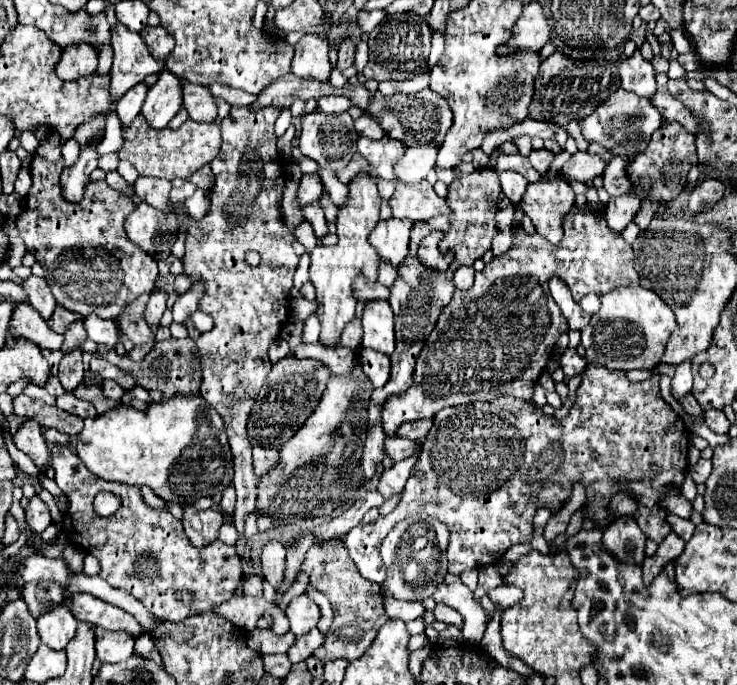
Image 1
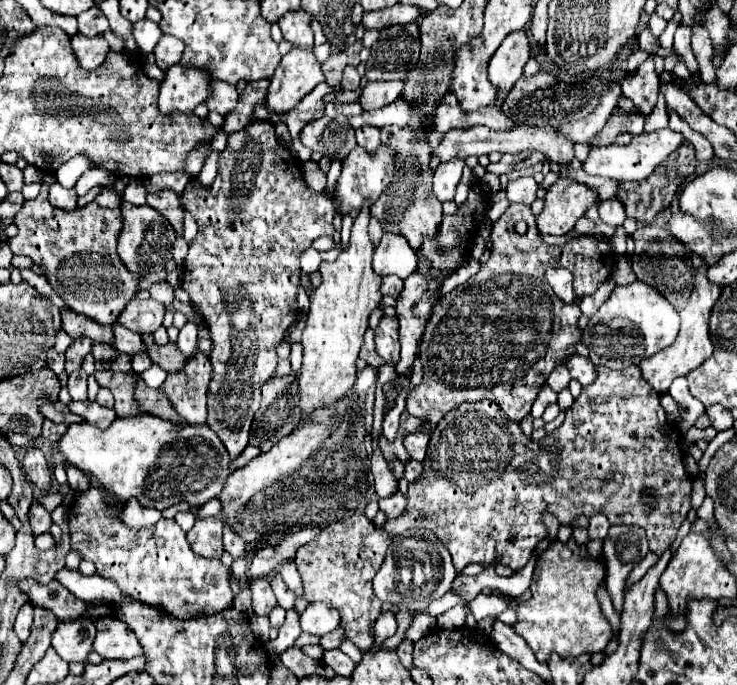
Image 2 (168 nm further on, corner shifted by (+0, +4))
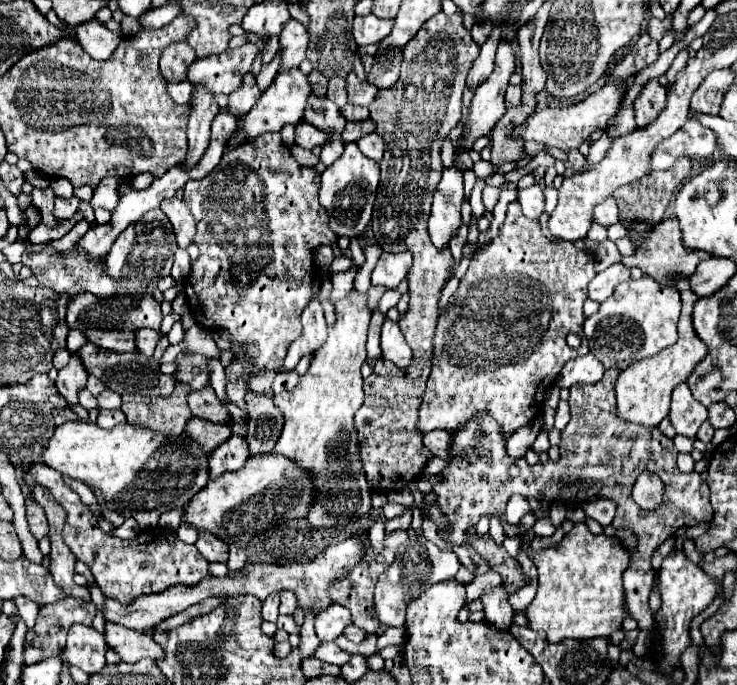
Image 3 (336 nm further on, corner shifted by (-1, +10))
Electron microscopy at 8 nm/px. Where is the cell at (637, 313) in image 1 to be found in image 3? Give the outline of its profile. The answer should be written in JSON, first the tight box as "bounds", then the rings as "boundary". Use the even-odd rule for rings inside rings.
{"bounds":[584,276,680,368],"boundary":[[[650,276],[640,280],[626,280],[614,288],[614,294],[604,300],[596,314],[586,318],[584,334],[590,352],[604,364],[604,368],[628,368],[634,360],[656,356],[678,340],[676,324],[680,318],[680,296],[668,284],[660,284]]]}

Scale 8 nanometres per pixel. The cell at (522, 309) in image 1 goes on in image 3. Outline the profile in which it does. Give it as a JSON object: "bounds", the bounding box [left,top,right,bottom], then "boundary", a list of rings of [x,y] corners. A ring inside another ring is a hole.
{"bounds":[418,202,596,438],"boundary":[[[512,202],[512,204],[510,204],[510,210],[508,210],[508,216],[506,216],[506,220],[504,220],[504,224],[502,224],[502,226],[500,226],[500,234],[498,234],[498,236],[496,236],[496,238],[494,238],[494,240],[492,240],[492,242],[490,242],[490,244],[488,244],[488,246],[486,246],[486,248],[484,248],[484,250],[478,250],[478,252],[476,252],[476,254],[474,254],[474,258],[472,258],[472,262],[470,262],[470,268],[468,268],[468,272],[466,272],[466,274],[464,274],[464,278],[462,278],[462,280],[460,280],[460,286],[458,286],[458,290],[456,290],[456,292],[454,292],[454,296],[452,296],[452,298],[450,298],[450,304],[448,304],[448,306],[446,306],[446,308],[444,308],[444,310],[440,310],[440,316],[438,316],[438,324],[436,324],[436,332],[434,332],[434,360],[432,360],[432,372],[430,372],[430,378],[428,378],[428,386],[426,386],[426,392],[424,392],[424,400],[422,400],[422,406],[420,406],[420,420],[418,420],[418,426],[420,426],[420,430],[422,430],[422,432],[430,432],[430,430],[448,430],[448,432],[452,432],[452,430],[454,430],[454,428],[458,428],[458,426],[462,426],[462,424],[464,424],[464,422],[466,422],[466,420],[470,420],[470,418],[472,418],[472,416],[474,416],[474,414],[476,414],[476,412],[480,412],[480,410],[486,410],[486,412],[490,412],[490,414],[492,414],[492,416],[494,416],[494,418],[496,418],[496,420],[498,420],[498,422],[500,422],[500,424],[502,424],[502,432],[504,432],[504,436],[506,436],[506,438],[508,438],[508,436],[510,436],[510,434],[512,434],[512,432],[514,432],[514,430],[518,430],[518,428],[520,428],[520,426],[524,426],[524,424],[528,424],[528,422],[530,422],[530,420],[532,420],[532,418],[536,418],[536,414],[538,414],[538,412],[540,412],[540,410],[542,410],[542,402],[544,402],[544,396],[546,396],[546,388],[548,388],[548,386],[552,386],[552,382],[556,382],[556,378],[558,378],[558,374],[560,374],[560,370],[562,370],[562,366],[564,366],[564,364],[566,364],[566,362],[568,362],[568,360],[570,360],[570,358],[576,358],[576,356],[582,356],[582,354],[586,354],[586,352],[588,352],[588,342],[586,342],[586,338],[584,338],[584,332],[582,332],[582,324],[584,324],[584,320],[586,320],[586,316],[584,316],[584,312],[582,312],[582,304],[584,304],[584,302],[586,302],[586,298],[588,298],[588,296],[586,296],[586,286],[588,286],[588,282],[590,282],[590,280],[592,280],[592,278],[594,278],[594,276],[596,276],[596,270],[594,270],[594,264],[596,264],[596,260],[594,260],[594,256],[592,256],[592,254],[588,254],[588,252],[586,252],[586,250],[584,250],[584,248],[580,248],[580,246],[578,246],[578,244],[574,244],[574,242],[550,242],[550,240],[548,240],[548,238],[546,238],[546,236],[544,236],[544,234],[542,234],[542,230],[540,230],[540,224],[538,224],[538,220],[528,220],[528,218],[524,218],[524,216],[522,216],[522,212],[520,212],[520,208],[518,208],[518,202]],[[570,332],[574,332],[574,334],[578,334],[578,336],[582,336],[582,338],[584,338],[584,340],[582,340],[582,346],[580,346],[580,348],[578,348],[578,350],[572,350],[572,348],[570,348],[570,346],[568,346],[568,344],[566,344],[566,334],[570,334]]]}

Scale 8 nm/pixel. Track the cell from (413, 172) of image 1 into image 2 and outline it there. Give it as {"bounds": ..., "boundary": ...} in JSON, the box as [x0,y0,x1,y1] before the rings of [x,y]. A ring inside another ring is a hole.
{"bounds":[433,124,575,164],"boundary":[[[517,124],[511,126],[509,130],[493,130],[487,126],[471,126],[471,128],[461,128],[461,130],[451,130],[445,134],[443,142],[439,144],[439,148],[433,150],[435,156],[441,158],[441,162],[451,160],[451,158],[461,158],[465,160],[467,156],[483,156],[483,154],[491,154],[491,152],[523,152],[523,150],[537,150],[541,154],[545,154],[545,158],[549,162],[555,164],[571,164],[571,160],[575,158],[573,152],[573,140],[567,136],[559,136],[557,128],[553,126],[525,126],[525,124]]]}

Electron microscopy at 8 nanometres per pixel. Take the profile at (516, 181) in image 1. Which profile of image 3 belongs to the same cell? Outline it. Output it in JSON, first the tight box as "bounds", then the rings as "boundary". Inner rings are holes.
{"bounds":[518,186,544,220],"boundary":[[[530,186],[530,188],[522,188],[518,190],[518,204],[522,206],[522,212],[526,218],[538,220],[540,214],[544,212],[544,194],[540,186]]]}

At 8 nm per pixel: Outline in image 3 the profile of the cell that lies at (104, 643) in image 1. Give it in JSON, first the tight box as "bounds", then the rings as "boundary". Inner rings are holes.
{"bounds":[104,622,164,664],"boundary":[[[104,622],[104,638],[122,662],[134,664],[142,658],[158,660],[164,656],[162,648],[146,632],[122,628],[114,622]]]}

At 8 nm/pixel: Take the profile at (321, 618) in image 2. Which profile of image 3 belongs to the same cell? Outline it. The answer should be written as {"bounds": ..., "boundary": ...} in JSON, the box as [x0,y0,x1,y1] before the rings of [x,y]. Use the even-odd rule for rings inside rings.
{"bounds":[314,604,350,640],"boundary":[[[330,604],[326,610],[320,610],[318,616],[314,618],[314,628],[316,636],[320,640],[334,640],[336,636],[342,634],[342,630],[350,624],[350,612],[348,608],[340,604]]]}

